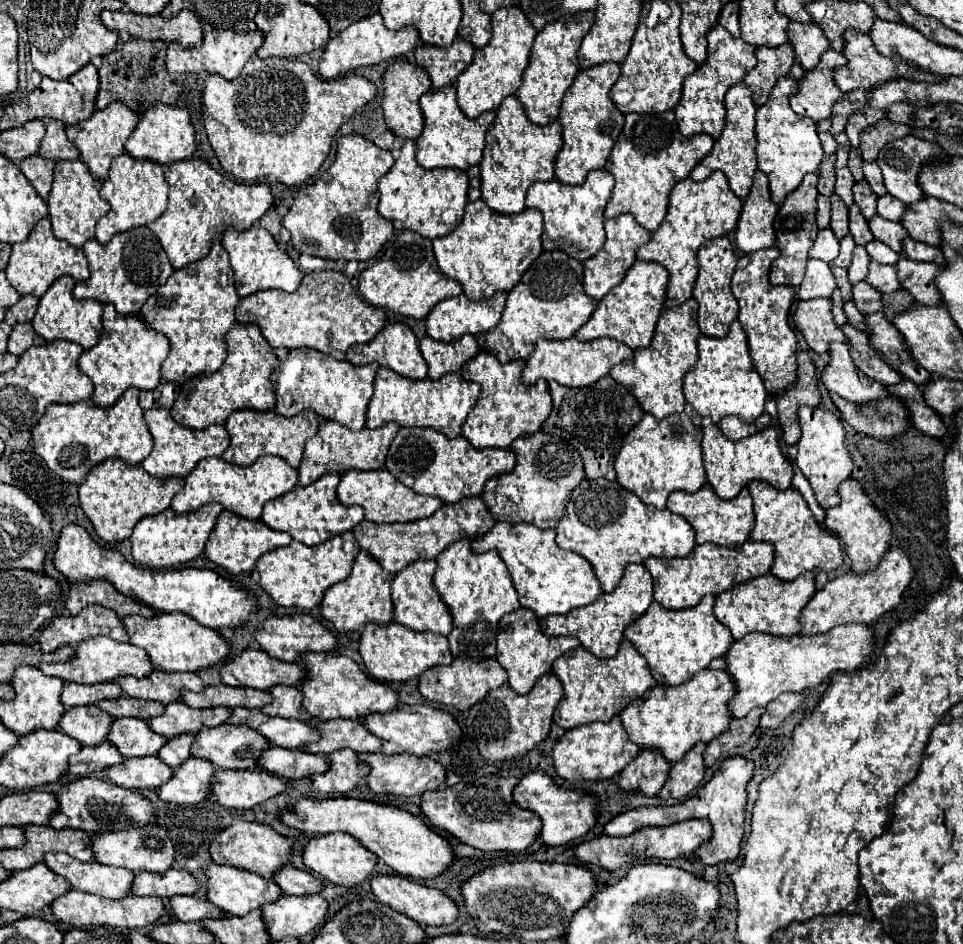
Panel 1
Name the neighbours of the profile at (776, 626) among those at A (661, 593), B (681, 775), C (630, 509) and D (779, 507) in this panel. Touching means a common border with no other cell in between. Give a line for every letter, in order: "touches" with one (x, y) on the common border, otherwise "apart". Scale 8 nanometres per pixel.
A: touches (741, 582)
B: apart
C: apart
D: touches (792, 579)

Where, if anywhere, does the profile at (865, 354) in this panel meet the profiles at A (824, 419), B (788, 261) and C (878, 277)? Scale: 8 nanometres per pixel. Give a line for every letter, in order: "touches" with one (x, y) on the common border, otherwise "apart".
A: apart
B: apart
C: apart

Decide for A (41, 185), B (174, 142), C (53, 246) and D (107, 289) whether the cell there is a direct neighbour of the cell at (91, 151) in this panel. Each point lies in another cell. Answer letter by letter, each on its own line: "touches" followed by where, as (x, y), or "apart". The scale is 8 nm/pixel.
A: apart
B: touches (129, 135)
C: apart
D: apart

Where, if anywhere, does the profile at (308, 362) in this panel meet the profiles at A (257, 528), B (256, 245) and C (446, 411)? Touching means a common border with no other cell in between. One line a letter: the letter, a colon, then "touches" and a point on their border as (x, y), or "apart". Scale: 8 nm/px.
A: apart
B: apart
C: touches (371, 396)

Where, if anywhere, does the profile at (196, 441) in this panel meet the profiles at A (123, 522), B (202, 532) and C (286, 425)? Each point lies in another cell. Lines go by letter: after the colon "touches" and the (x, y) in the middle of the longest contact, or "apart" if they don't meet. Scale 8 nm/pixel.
A: touches (157, 477)
B: apart
C: touches (228, 439)

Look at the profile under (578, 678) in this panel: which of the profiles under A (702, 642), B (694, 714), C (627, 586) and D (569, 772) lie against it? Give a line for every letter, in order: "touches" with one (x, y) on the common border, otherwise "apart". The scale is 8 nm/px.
A: touches (643, 659)
B: touches (637, 698)
C: touches (602, 656)
D: touches (592, 721)

